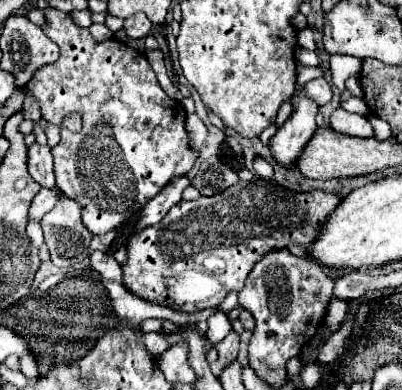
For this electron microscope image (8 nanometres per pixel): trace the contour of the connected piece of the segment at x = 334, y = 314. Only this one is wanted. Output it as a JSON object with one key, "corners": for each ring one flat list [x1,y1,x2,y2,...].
{"corners":[[331,297,329,307,327,307,327,317,325,317,325,323,327,323,327,327,329,327,333,333,335,333,335,331,339,331,341,323,345,321,347,309,349,309,349,303,347,303,345,299]]}

